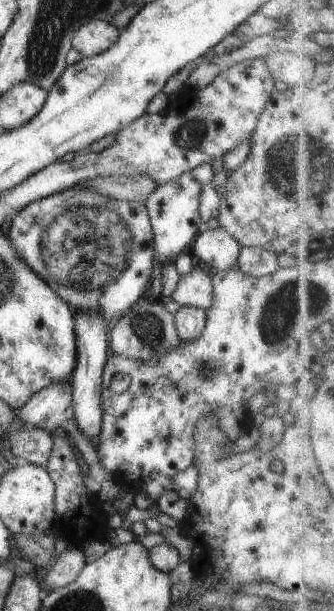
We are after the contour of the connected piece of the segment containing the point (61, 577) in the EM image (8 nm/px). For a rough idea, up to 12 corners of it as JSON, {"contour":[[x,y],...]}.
{"contour":[[63,549],[46,574],[46,588],[68,585],[80,573],[84,554]]}

